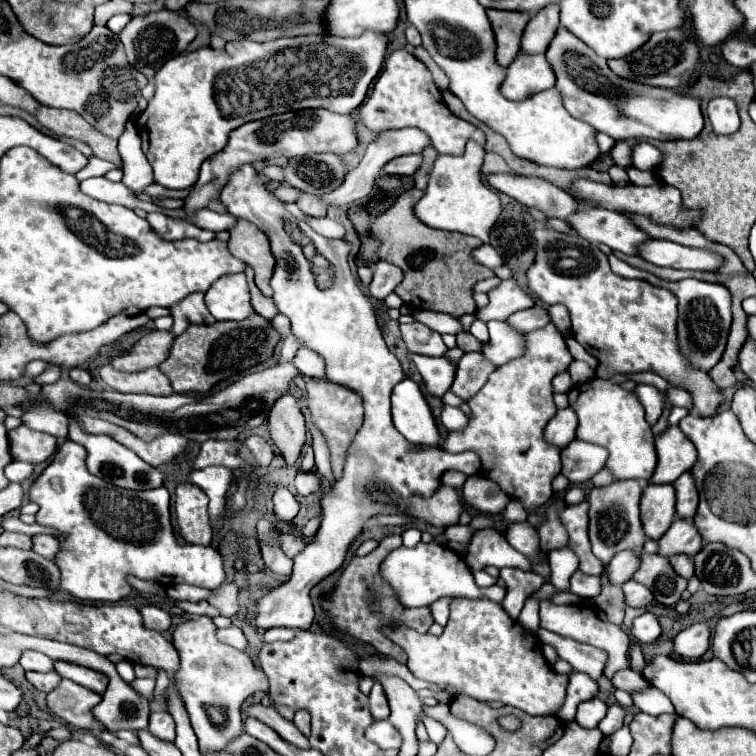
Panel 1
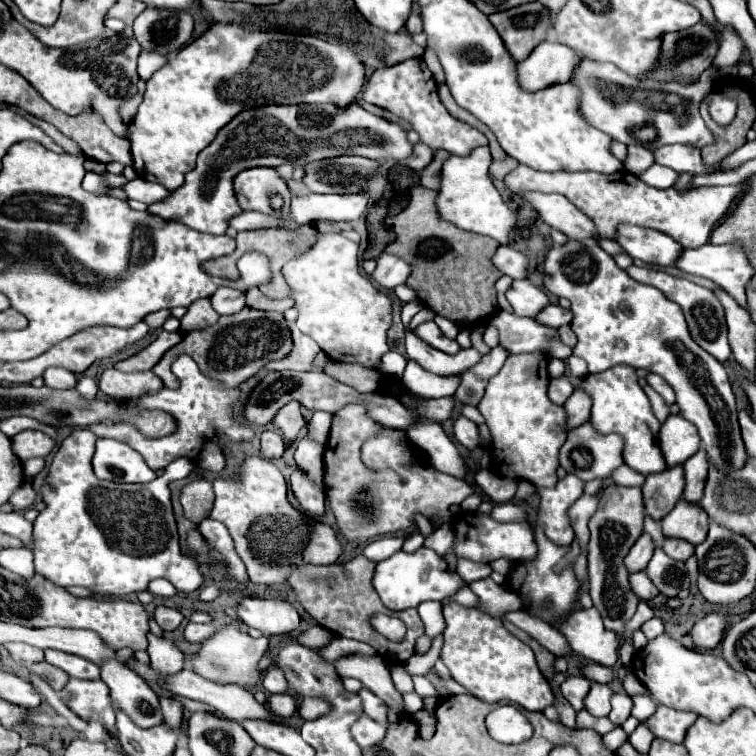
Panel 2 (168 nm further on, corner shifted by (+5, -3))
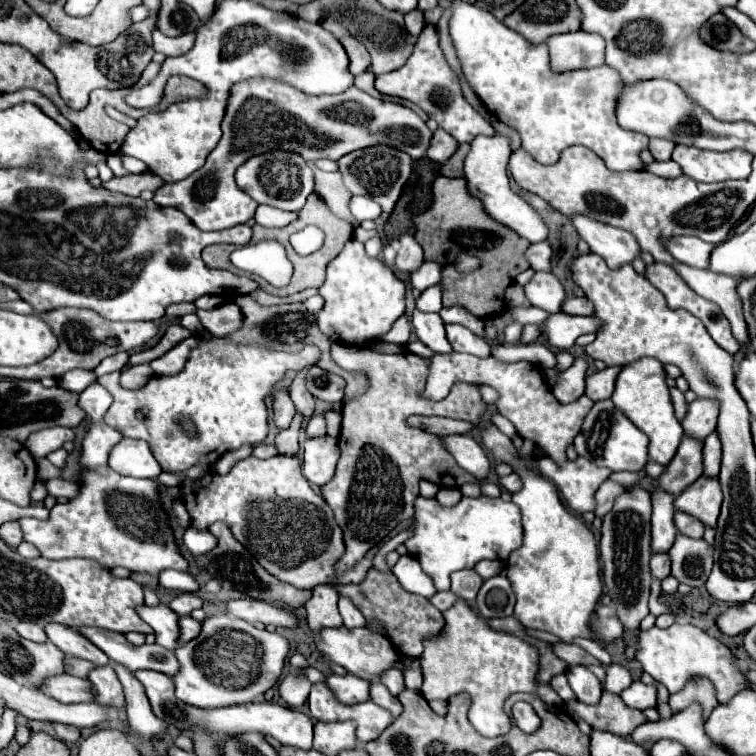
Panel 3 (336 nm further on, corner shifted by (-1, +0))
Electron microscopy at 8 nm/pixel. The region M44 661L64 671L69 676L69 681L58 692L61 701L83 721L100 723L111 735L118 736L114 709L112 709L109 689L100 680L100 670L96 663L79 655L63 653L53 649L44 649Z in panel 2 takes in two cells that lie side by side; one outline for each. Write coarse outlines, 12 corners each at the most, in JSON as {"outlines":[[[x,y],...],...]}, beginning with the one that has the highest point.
{"outlines":[[[44,649],[44,661],[69,678],[100,680],[96,663],[79,655]],[[69,678],[58,692],[83,721],[118,736],[103,681]]]}

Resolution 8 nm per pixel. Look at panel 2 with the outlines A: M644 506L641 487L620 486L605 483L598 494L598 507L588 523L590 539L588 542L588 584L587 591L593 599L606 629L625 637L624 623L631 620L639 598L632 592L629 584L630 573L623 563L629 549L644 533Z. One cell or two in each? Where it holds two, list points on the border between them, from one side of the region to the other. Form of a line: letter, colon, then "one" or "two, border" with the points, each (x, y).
A: one

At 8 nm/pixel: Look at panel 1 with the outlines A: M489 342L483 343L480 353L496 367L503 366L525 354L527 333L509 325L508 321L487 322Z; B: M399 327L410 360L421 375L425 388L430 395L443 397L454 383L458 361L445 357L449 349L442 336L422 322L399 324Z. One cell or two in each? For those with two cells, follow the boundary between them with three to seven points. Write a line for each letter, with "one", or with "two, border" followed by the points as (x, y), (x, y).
A: one
B: two, border (409, 353), (427, 355), (444, 356)

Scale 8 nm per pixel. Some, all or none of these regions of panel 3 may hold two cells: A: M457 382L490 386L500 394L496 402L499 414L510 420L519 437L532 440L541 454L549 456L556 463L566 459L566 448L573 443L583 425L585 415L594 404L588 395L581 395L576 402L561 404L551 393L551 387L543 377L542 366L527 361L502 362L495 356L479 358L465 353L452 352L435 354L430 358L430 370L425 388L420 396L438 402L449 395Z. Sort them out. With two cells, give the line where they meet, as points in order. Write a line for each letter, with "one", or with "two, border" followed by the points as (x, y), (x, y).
A: one

